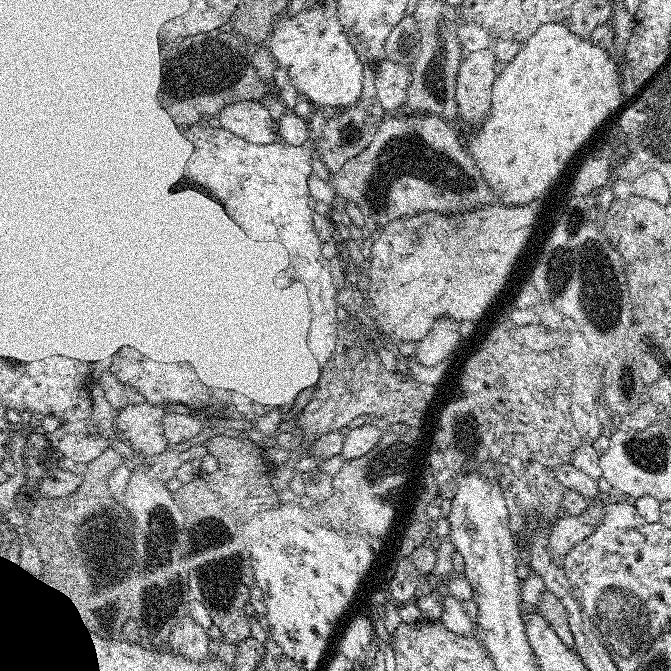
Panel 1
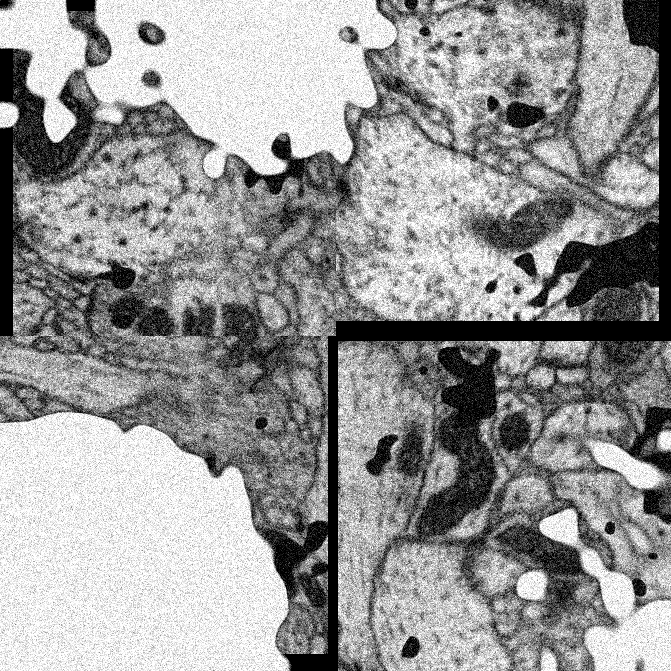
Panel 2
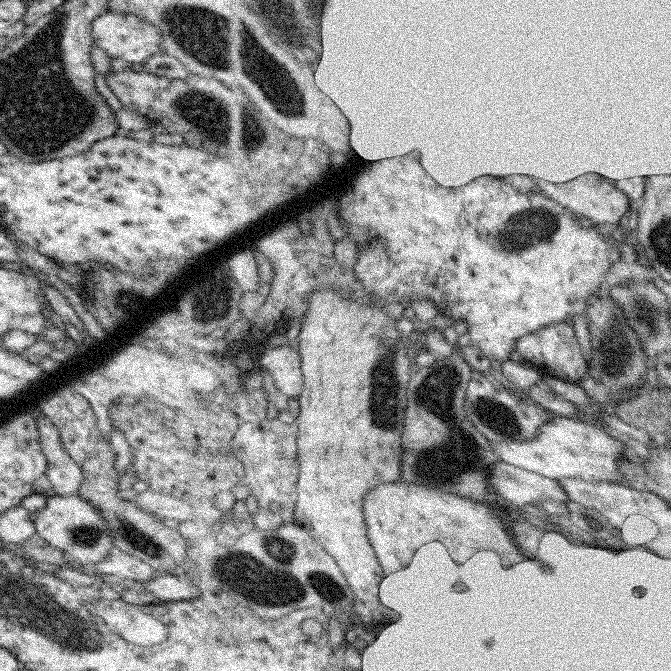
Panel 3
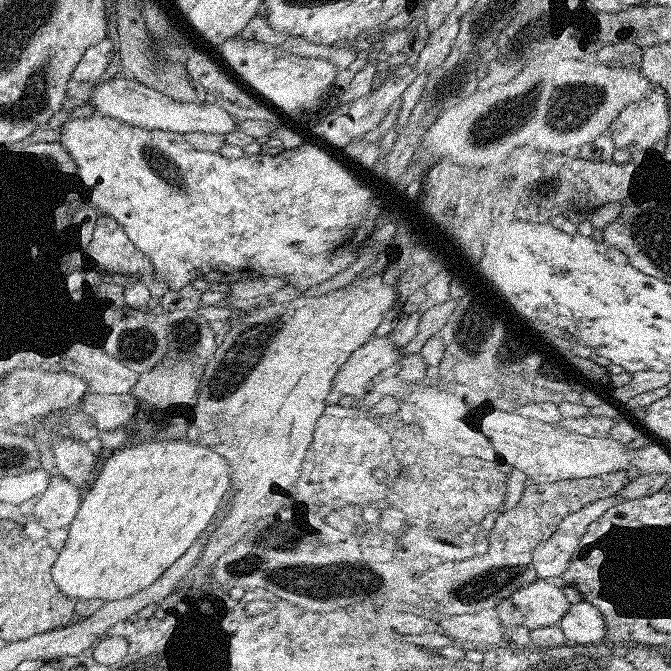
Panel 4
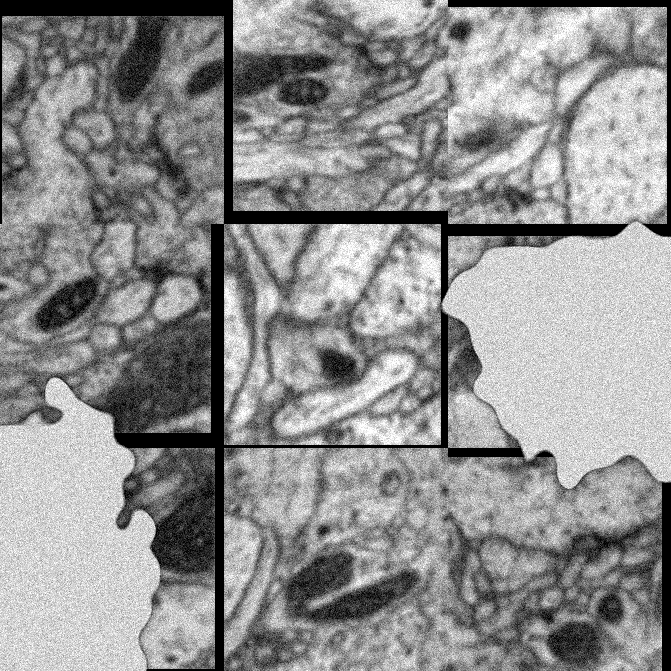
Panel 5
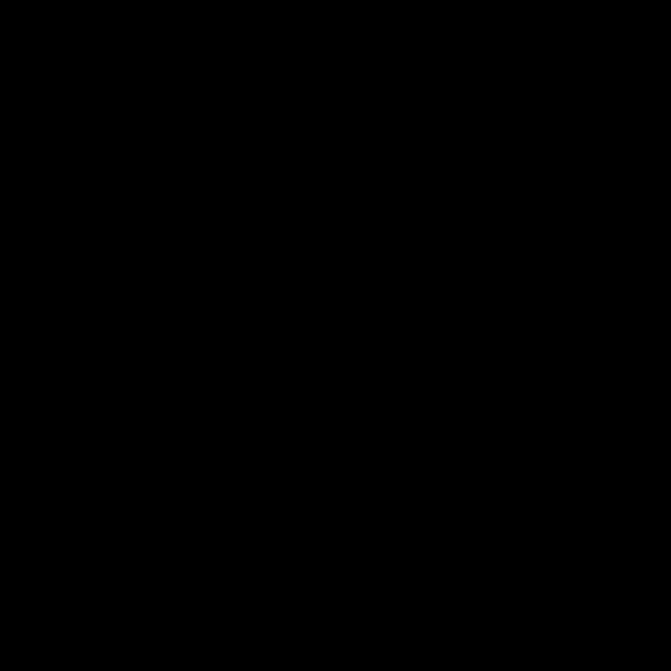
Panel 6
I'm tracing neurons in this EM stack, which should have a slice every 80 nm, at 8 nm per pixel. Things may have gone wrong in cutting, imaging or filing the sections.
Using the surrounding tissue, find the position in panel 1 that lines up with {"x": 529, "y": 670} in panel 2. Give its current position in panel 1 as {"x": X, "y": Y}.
{"x": 544, "y": 7}

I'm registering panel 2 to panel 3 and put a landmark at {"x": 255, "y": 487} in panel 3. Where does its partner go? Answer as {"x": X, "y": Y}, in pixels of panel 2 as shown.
{"x": 269, "y": 488}

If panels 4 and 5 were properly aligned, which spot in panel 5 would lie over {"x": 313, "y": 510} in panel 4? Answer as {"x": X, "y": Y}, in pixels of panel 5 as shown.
{"x": 347, "y": 542}

